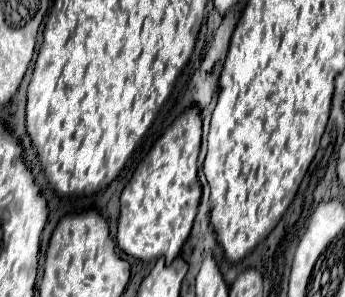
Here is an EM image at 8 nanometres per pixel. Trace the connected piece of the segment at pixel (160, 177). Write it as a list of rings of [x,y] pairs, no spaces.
[[[189,107],[173,121],[163,137],[159,137],[159,141],[135,169],[129,185],[125,185],[121,193],[121,215],[117,231],[117,245],[127,255],[143,261],[165,257],[167,263],[179,255],[185,239],[189,237],[201,199],[201,183],[197,179],[199,145],[199,107]]]

